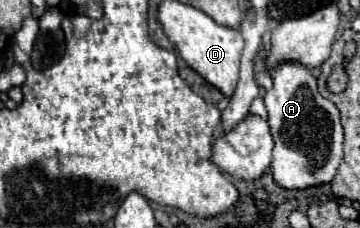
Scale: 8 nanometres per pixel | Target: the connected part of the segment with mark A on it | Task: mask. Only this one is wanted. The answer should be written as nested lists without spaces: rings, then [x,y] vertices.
[[[280,62],[272,72],[274,88],[266,92],[264,104],[268,110],[268,124],[274,136],[272,176],[282,188],[308,188],[326,184],[334,178],[336,166],[342,160],[344,134],[338,110],[328,102],[316,86],[312,72],[300,62]]]

